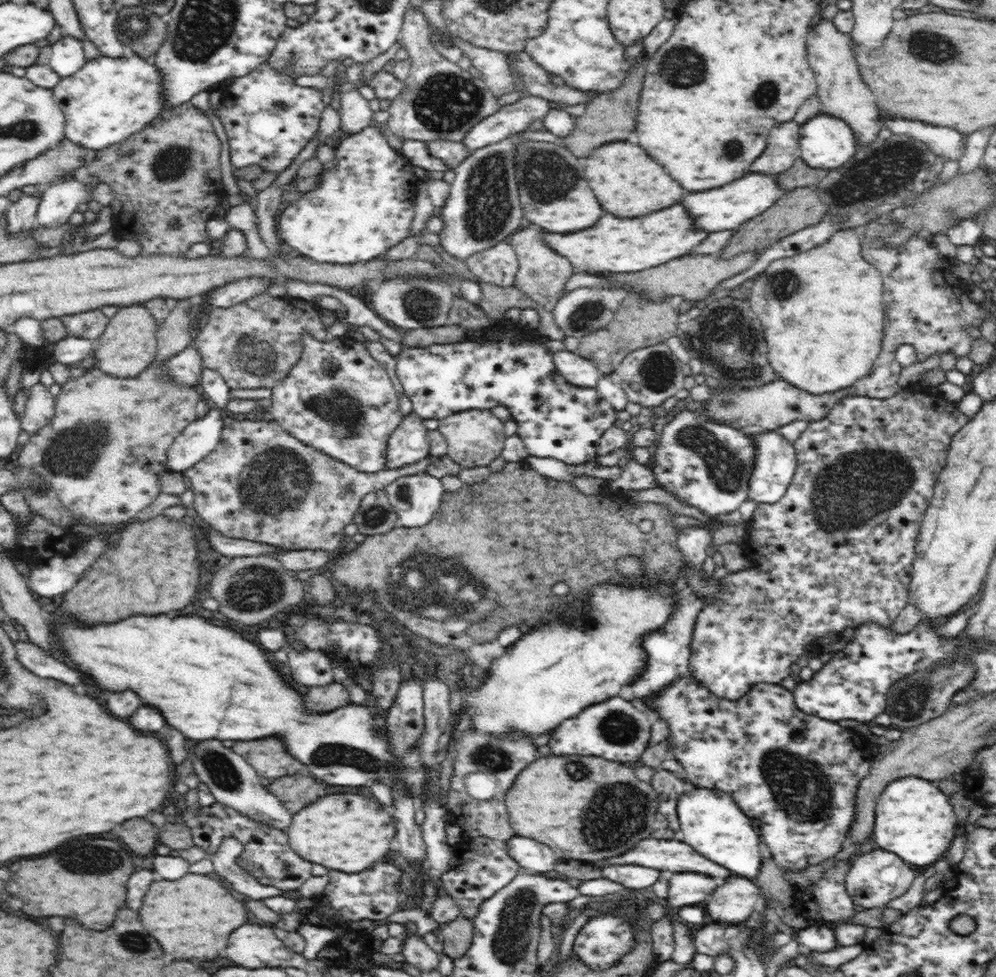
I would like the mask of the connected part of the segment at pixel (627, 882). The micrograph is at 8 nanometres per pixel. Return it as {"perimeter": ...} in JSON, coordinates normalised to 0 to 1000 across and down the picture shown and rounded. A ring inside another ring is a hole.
{"perimeter":[[[627,884],[627,886],[610,886],[604,893],[606,893],[604,898],[610,899],[614,903],[620,903],[631,910],[641,911],[655,908],[661,901],[664,890],[638,884]]]}

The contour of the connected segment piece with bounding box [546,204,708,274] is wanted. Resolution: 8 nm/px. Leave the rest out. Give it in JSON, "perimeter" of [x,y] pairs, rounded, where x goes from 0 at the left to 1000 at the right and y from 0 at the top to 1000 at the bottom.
{"perimeter":[[[679,209],[647,223],[618,223],[608,219],[602,223],[602,227],[598,227],[598,231],[592,231],[592,235],[584,235],[578,240],[550,240],[548,248],[562,262],[570,264],[574,272],[582,278],[622,280],[643,278],[687,262],[709,242],[711,240],[707,235],[701,235],[697,231],[697,225],[689,217],[689,213]]]}

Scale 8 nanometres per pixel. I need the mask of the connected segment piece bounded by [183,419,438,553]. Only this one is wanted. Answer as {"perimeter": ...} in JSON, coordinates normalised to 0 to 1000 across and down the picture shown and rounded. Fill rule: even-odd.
{"perimeter":[[[231,430],[224,438],[219,456],[196,477],[185,482],[184,487],[193,493],[193,518],[197,526],[223,547],[263,555],[287,564],[325,563],[333,566],[344,559],[345,540],[354,535],[361,514],[369,506],[383,503],[402,488],[427,484],[436,470],[440,469],[430,467],[404,480],[360,483],[314,456],[306,455],[275,430]]]}

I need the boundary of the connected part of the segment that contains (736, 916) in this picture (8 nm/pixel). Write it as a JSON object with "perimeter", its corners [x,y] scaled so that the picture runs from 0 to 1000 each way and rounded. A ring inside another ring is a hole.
{"perimeter":[[[735,896],[730,901],[725,902],[721,906],[715,915],[709,919],[707,923],[707,929],[709,936],[716,940],[716,943],[721,945],[752,945],[751,940],[758,940],[757,927],[761,923],[762,907],[755,901],[751,901],[749,898],[743,896]]]}

